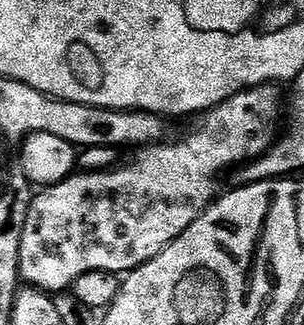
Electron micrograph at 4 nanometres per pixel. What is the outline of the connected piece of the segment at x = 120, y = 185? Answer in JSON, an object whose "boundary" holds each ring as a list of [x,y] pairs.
{"boundary":[[[265,83],[262,87],[250,87],[248,91],[241,91],[238,95],[231,96],[226,103],[221,103],[218,107],[213,108],[212,111],[204,116],[205,127],[191,132],[182,143],[177,143],[174,147],[169,144],[169,141],[152,147],[143,147],[134,154],[137,156],[130,161],[129,167],[117,167],[114,171],[93,171],[90,175],[74,173],[68,179],[64,179],[61,183],[56,183],[53,187],[38,190],[34,194],[33,200],[29,203],[27,221],[23,225],[23,237],[19,241],[19,269],[21,270],[21,279],[24,282],[29,282],[26,284],[30,288],[39,291],[65,293],[85,274],[101,271],[120,276],[122,273],[131,272],[137,267],[144,265],[147,261],[159,257],[159,253],[163,253],[163,249],[167,249],[167,245],[171,245],[180,235],[187,233],[187,229],[191,229],[191,225],[195,225],[195,221],[201,214],[213,205],[213,200],[218,198],[219,192],[222,190],[221,174],[224,171],[229,171],[232,167],[241,167],[244,163],[251,162],[252,159],[263,158],[264,155],[266,158],[272,152],[279,138],[277,130],[280,127],[282,130],[283,127],[283,119],[281,123],[281,90],[282,88],[275,83]]]}

